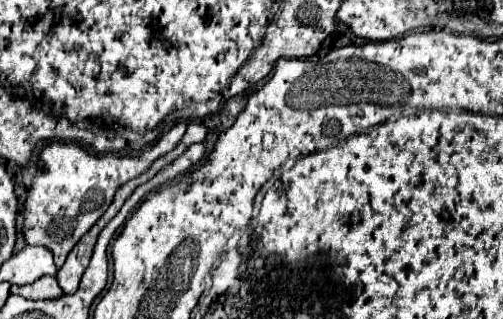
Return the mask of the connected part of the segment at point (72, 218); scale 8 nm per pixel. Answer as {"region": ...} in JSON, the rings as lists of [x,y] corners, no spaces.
{"region":[[[176,123],[168,133],[160,137],[156,145],[136,155],[96,155],[74,143],[54,141],[46,145],[38,155],[38,171],[32,179],[32,189],[24,203],[22,235],[26,245],[44,245],[52,251],[54,263],[60,269],[72,251],[72,247],[84,237],[84,233],[102,217],[110,207],[112,197],[120,185],[144,173],[154,159],[162,157],[178,145],[186,131],[186,123]]]}

